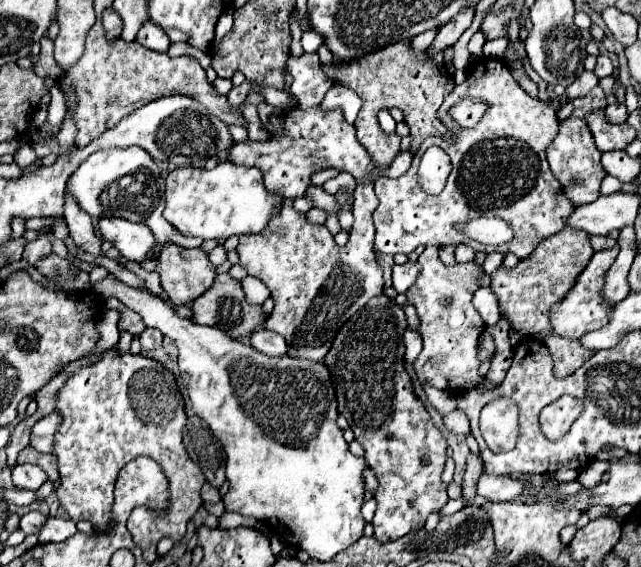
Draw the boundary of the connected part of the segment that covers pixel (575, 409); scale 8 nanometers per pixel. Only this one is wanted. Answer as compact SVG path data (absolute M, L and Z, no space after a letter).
M561 396L561 400L549 404L549 408L543 408L539 416L541 430L545 432L545 436L549 436L549 440L559 440L579 414L581 400L573 400L573 396Z

